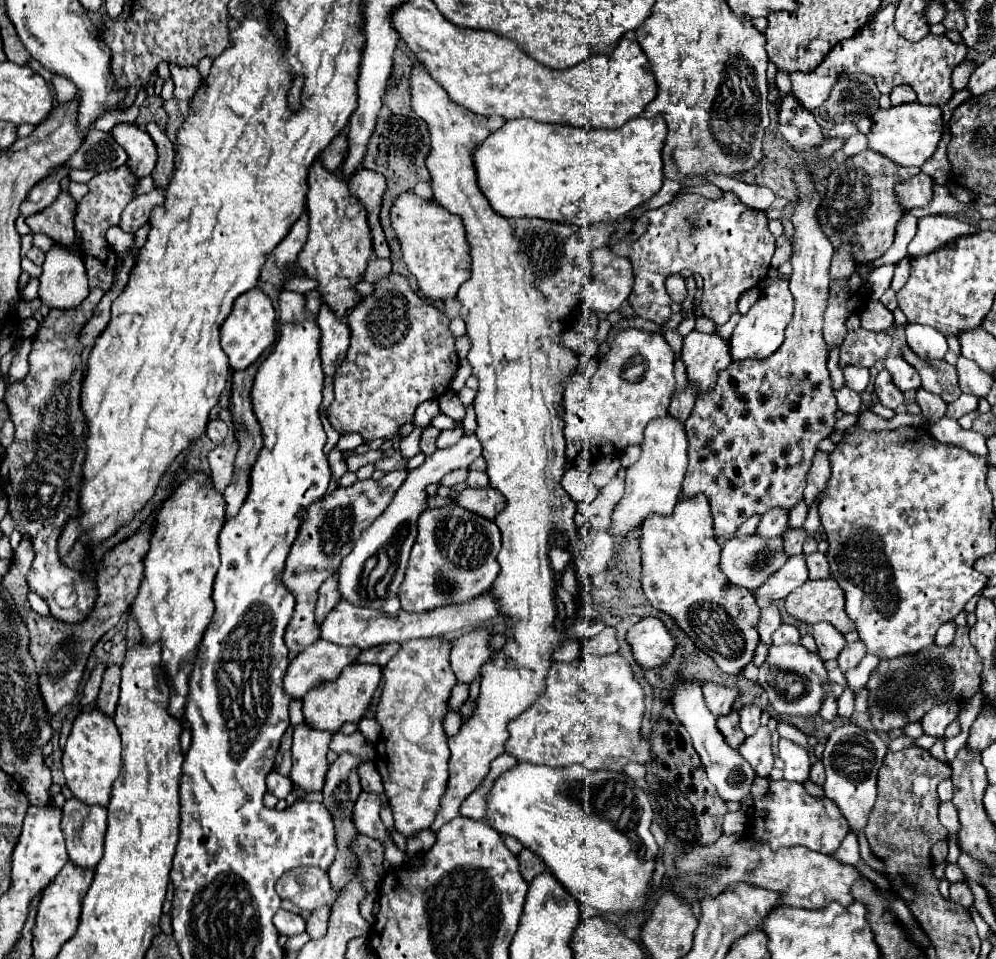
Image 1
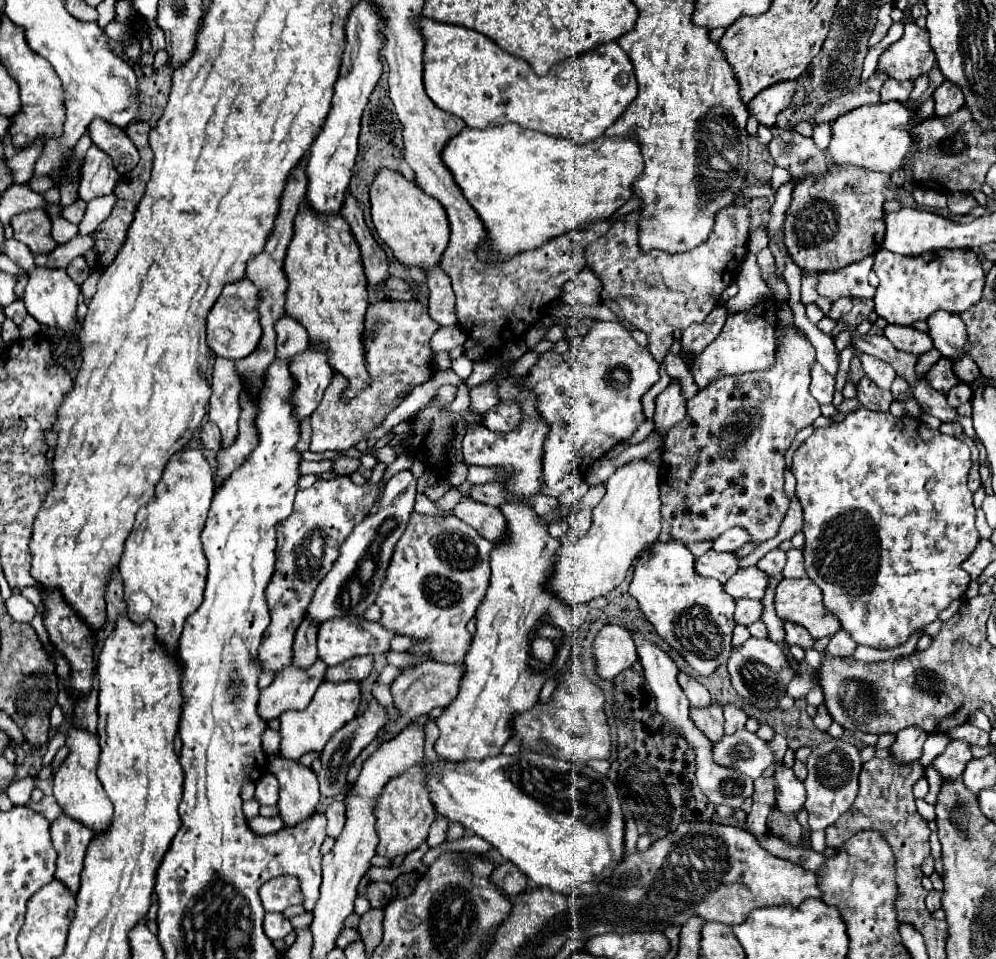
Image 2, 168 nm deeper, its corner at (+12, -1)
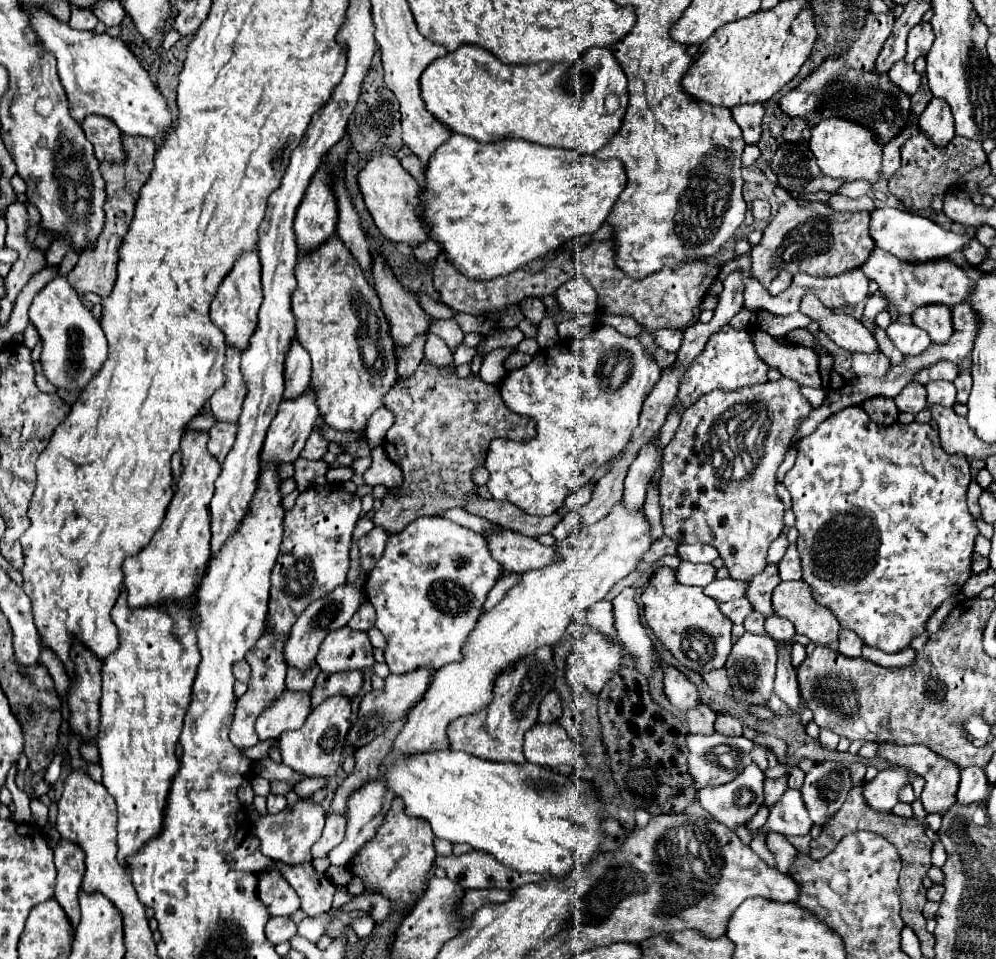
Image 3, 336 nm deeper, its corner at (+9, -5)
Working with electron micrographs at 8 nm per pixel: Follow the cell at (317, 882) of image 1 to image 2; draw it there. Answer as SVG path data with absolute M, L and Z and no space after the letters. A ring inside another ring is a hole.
M277 876L259 888L263 908L267 912L283 912L293 904L303 904L301 884L295 876Z

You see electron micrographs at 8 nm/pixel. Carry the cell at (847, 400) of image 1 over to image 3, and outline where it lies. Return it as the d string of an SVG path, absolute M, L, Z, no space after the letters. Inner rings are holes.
M754 328L752 342L756 346L756 354L768 368L776 368L782 376L796 380L802 386L822 388L822 380L818 374L818 354L812 348L784 344L770 334Z

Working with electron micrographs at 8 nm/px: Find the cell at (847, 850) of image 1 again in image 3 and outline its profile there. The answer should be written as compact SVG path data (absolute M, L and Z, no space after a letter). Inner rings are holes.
M770 832L766 836L766 844L770 848L770 852L774 854L776 858L776 868L786 874L790 870L790 862L792 858L796 856L796 848L782 836L782 834L776 834L776 832Z

